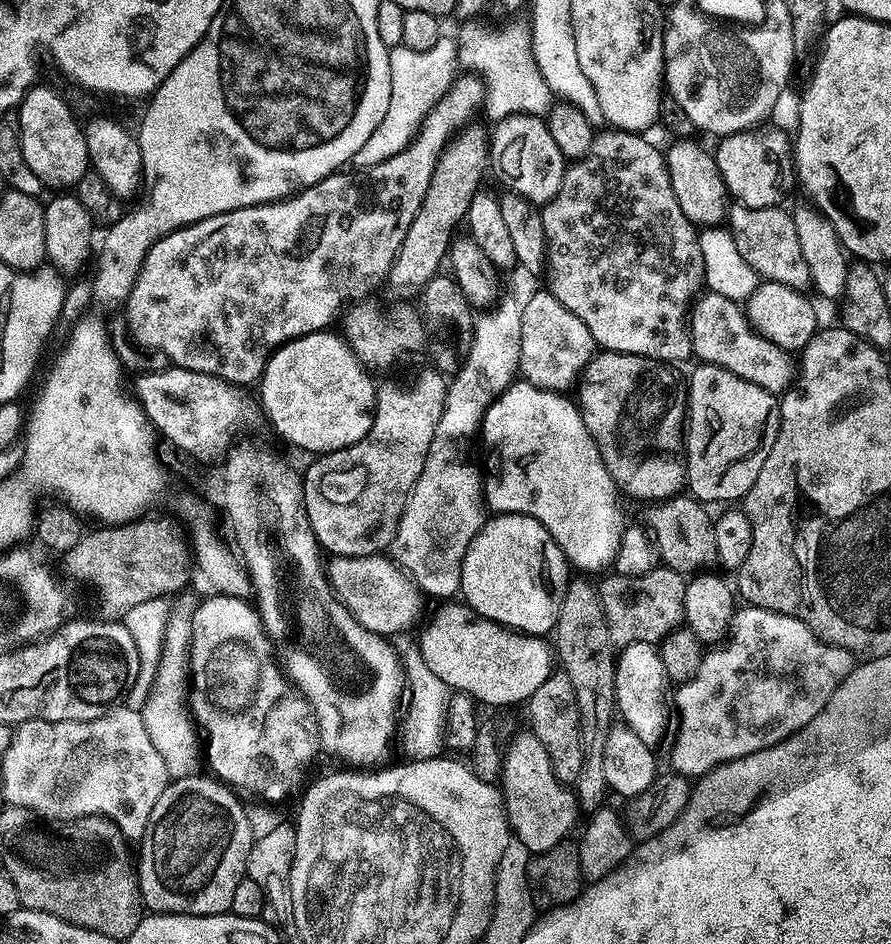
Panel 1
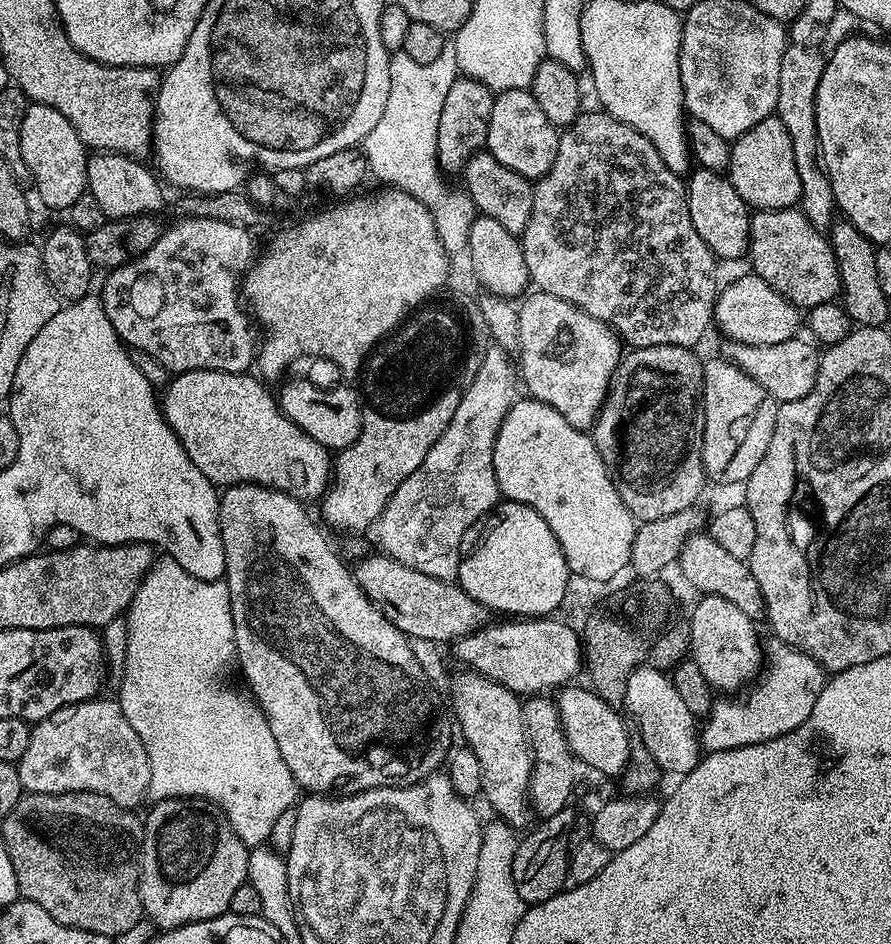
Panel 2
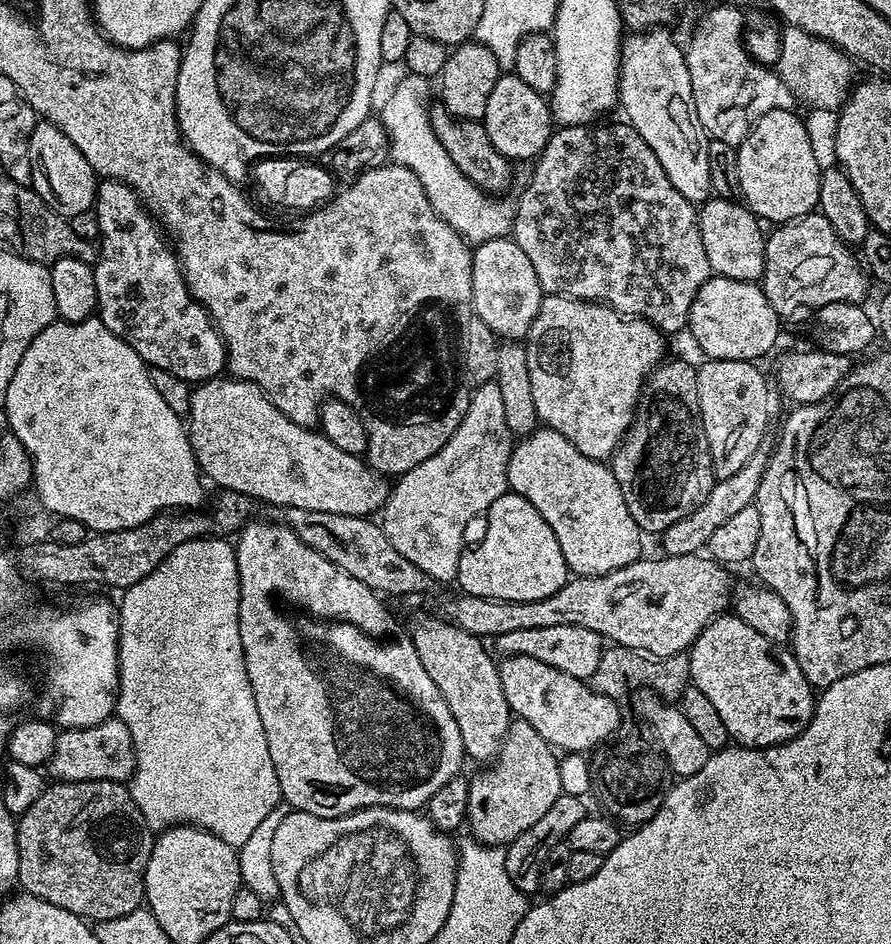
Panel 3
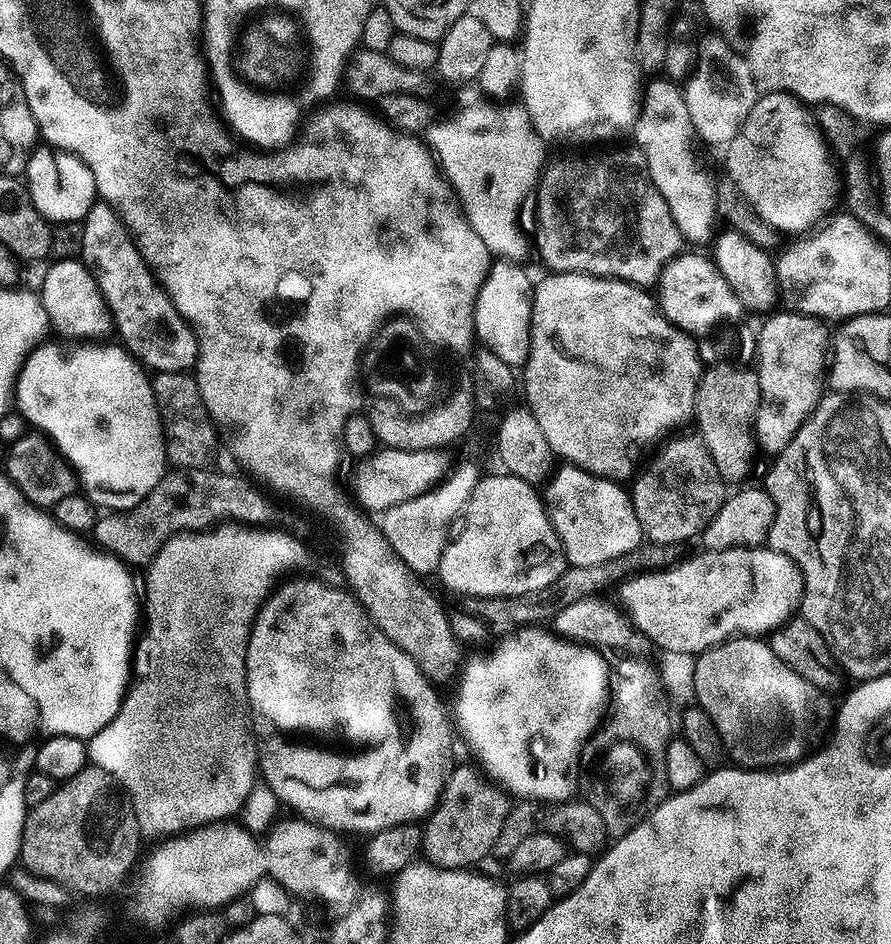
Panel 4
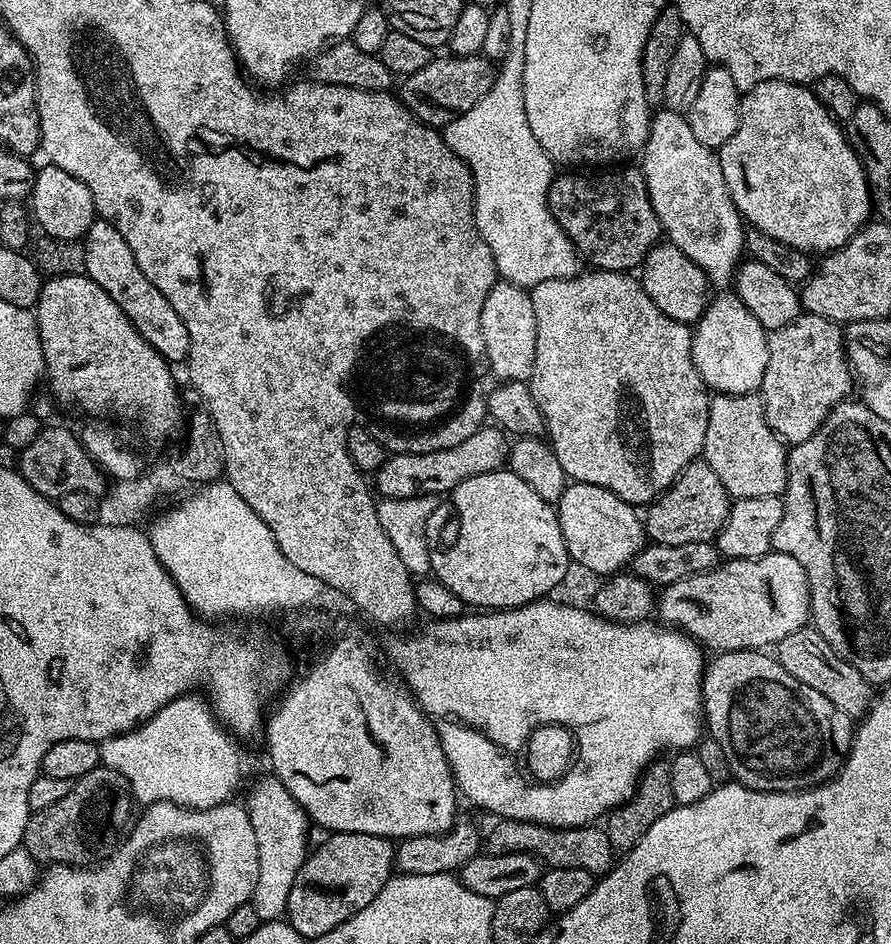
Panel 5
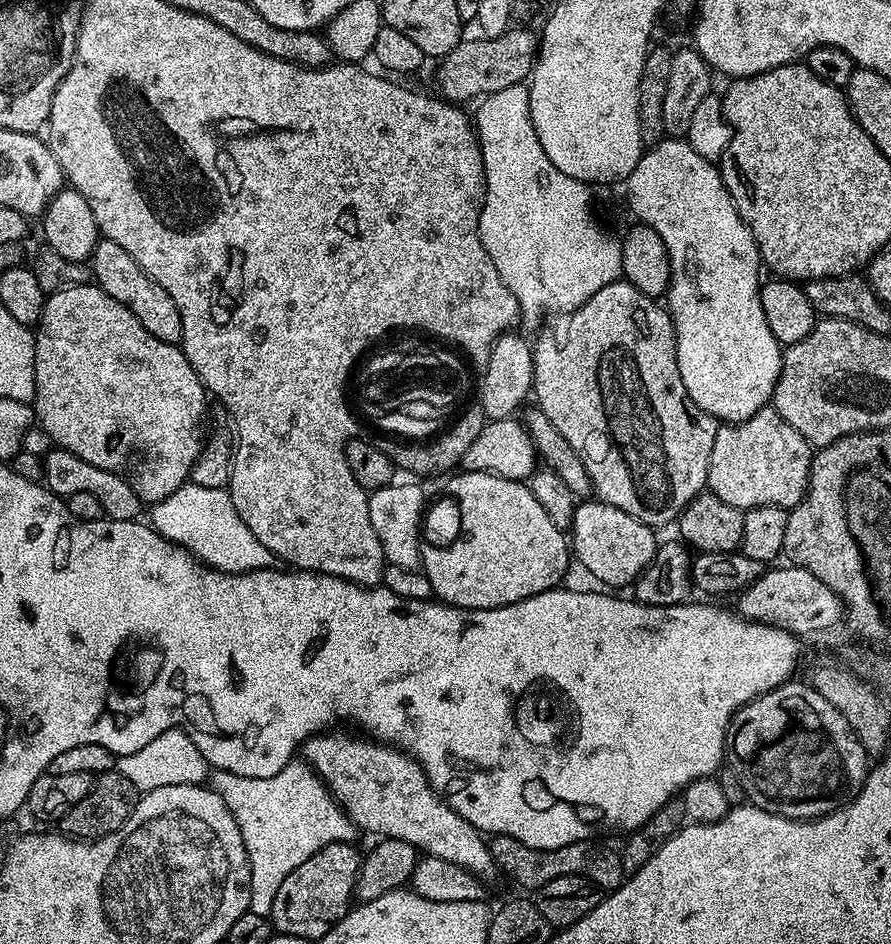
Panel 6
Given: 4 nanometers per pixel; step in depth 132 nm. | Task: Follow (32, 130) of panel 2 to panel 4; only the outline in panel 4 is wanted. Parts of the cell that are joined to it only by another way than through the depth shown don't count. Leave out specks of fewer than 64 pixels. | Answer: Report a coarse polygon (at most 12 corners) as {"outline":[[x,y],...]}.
{"outline":[[37,146],[26,185],[49,222],[83,221],[94,174],[74,154]]}

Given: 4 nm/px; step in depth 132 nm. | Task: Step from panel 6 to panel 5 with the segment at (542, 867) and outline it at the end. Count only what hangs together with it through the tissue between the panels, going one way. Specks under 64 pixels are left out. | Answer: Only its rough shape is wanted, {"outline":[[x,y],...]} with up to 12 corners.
{"outline":[[495,821],[487,851],[528,852],[548,868],[614,867],[600,826]]}

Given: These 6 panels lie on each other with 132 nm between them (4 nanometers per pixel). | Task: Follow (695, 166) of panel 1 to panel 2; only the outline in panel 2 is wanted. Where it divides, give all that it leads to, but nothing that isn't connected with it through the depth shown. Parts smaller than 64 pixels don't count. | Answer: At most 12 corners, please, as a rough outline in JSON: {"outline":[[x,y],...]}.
{"outline":[[725,173],[687,177],[690,222],[713,256],[748,251],[747,202]]}

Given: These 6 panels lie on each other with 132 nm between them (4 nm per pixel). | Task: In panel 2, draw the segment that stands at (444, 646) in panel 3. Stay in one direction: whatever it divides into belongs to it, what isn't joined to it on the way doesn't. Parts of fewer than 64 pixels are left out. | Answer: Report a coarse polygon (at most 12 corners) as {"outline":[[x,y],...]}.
{"outline":[[471,670],[450,680],[482,796],[513,830],[534,809],[522,700]]}

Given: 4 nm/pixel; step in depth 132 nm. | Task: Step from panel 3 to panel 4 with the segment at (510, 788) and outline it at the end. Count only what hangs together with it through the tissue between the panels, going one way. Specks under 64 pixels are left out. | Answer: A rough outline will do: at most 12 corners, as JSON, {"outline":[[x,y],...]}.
{"outline":[[468,764],[453,767],[422,852],[468,870],[493,855],[514,808]]}

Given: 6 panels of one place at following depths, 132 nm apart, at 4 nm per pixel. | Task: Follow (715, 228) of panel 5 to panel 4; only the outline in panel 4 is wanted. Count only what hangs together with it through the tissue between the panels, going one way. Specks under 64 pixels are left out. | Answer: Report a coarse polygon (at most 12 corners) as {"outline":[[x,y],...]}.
{"outline":[[683,87],[643,89],[634,144],[680,232],[718,224]]}

